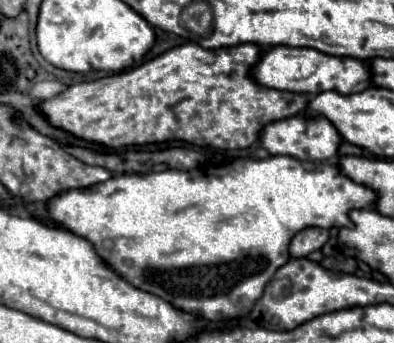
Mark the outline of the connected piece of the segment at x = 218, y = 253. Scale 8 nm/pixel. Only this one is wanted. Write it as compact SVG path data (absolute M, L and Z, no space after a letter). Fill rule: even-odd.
M276 155L266 159L236 159L230 165L204 171L168 169L142 177L118 175L88 189L60 193L50 201L48 211L64 229L88 239L96 247L96 253L134 287L154 293L186 313L222 323L250 315L268 281L290 261L288 245L298 231L308 227L352 229L350 211L376 207L376 203L378 195L370 187L342 175L334 161L300 161Z

